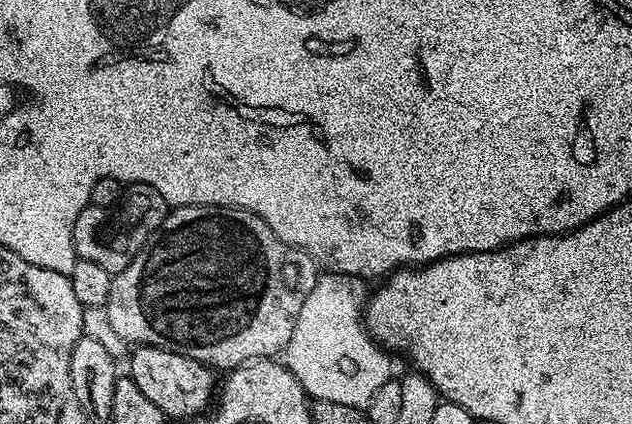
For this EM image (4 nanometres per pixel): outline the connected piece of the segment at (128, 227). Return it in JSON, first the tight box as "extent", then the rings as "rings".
{"extent":[74,183,168,275],"rings":[[[131,183],[123,190],[120,201],[103,207],[91,205],[84,208],[80,213],[80,217],[76,217],[74,254],[84,261],[96,261],[96,265],[100,265],[103,269],[108,269],[110,275],[119,275],[121,271],[128,269],[128,265],[136,257],[136,253],[140,253],[140,249],[146,246],[150,236],[161,227],[166,219],[167,210],[168,204],[164,201],[164,197],[160,197],[160,193],[156,193],[156,189],[152,189],[152,185]]]}

